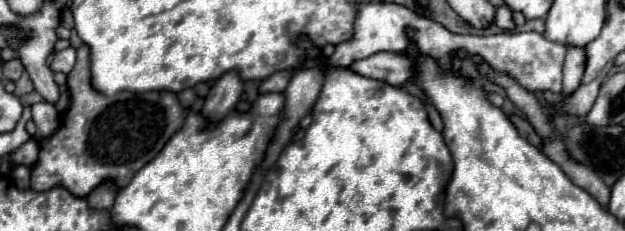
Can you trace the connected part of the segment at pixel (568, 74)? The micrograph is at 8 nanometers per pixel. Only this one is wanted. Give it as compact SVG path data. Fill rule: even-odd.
M568 46L566 52L566 66L564 66L564 80L562 80L562 94L570 96L574 90L578 90L582 74L586 66L586 54L584 48Z

